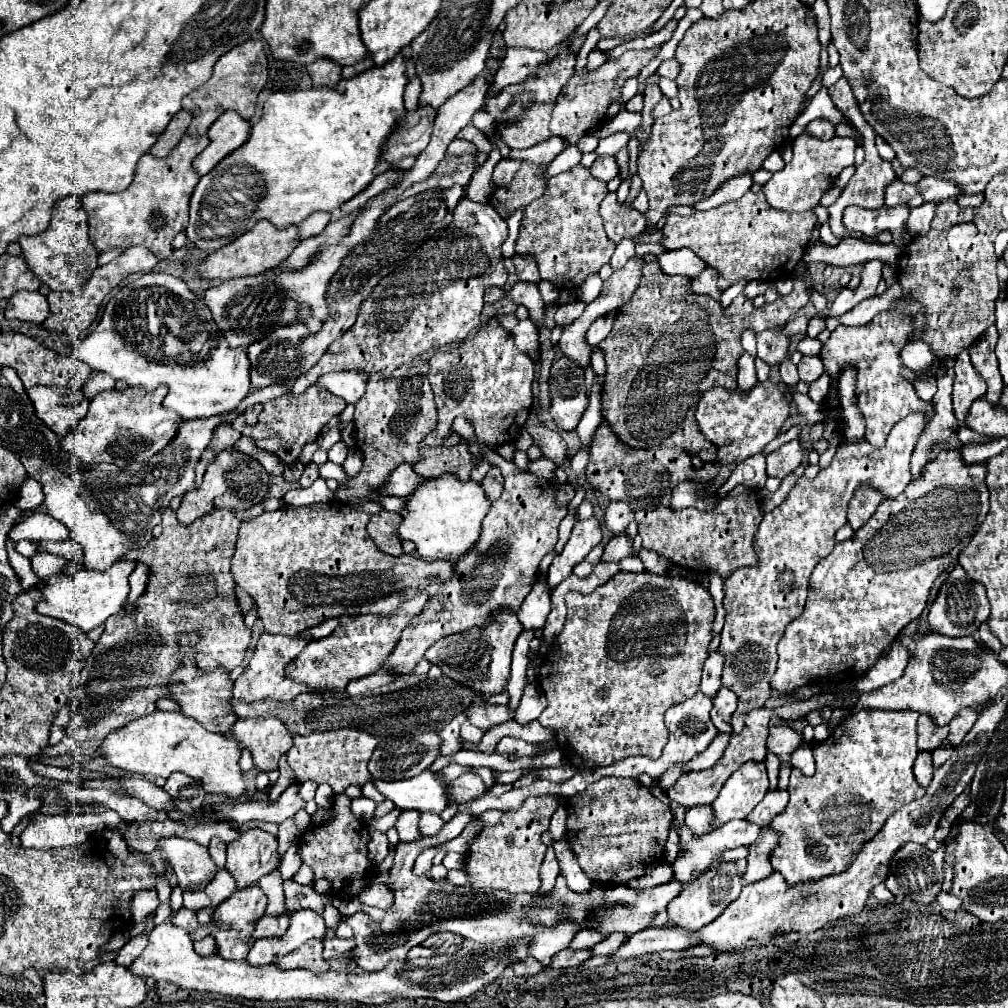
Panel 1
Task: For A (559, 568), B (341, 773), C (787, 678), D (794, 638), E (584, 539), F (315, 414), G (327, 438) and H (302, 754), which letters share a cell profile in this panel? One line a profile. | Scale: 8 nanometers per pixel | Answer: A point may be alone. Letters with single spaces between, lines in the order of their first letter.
A E
B H
C D
F
G

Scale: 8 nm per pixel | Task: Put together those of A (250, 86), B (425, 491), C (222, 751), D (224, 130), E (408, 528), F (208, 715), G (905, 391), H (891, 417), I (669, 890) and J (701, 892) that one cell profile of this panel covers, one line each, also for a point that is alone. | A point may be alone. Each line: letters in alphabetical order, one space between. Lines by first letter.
A
B E
C
D
F
G H
I
J

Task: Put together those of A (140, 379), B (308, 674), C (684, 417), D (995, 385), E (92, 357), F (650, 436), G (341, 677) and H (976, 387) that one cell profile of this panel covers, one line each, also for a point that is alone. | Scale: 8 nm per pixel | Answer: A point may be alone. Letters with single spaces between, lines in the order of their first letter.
A E
B G
C F
D
H

